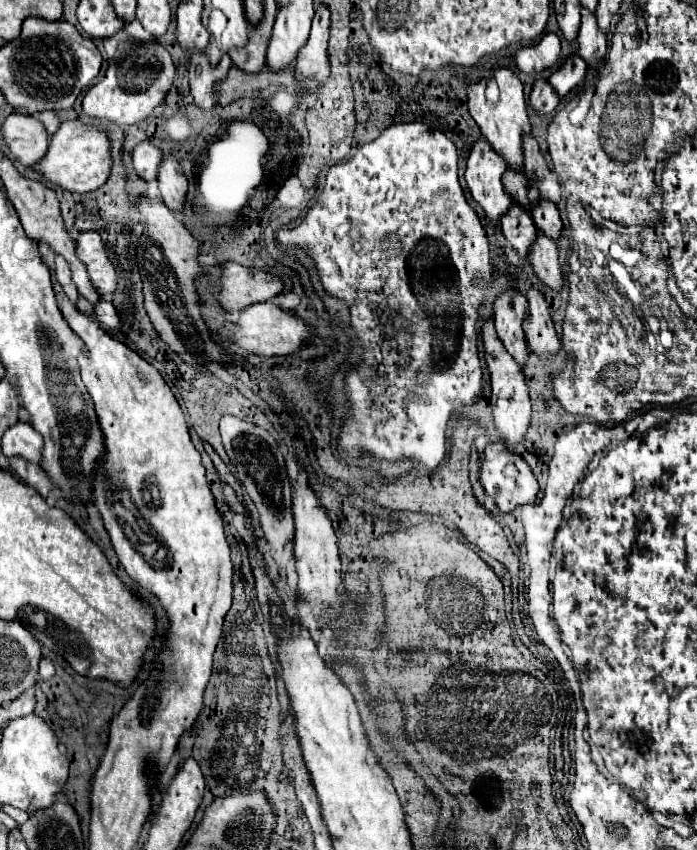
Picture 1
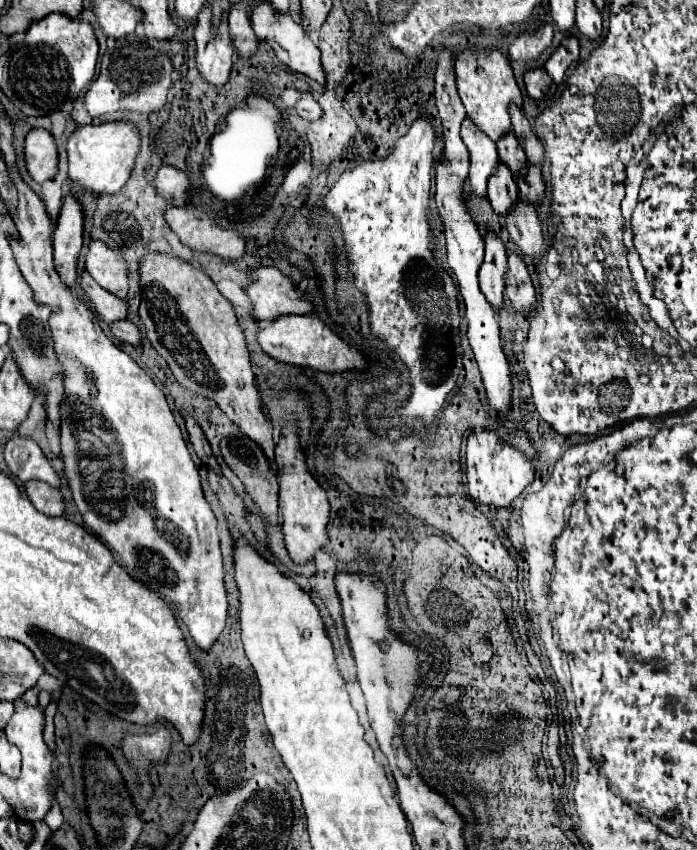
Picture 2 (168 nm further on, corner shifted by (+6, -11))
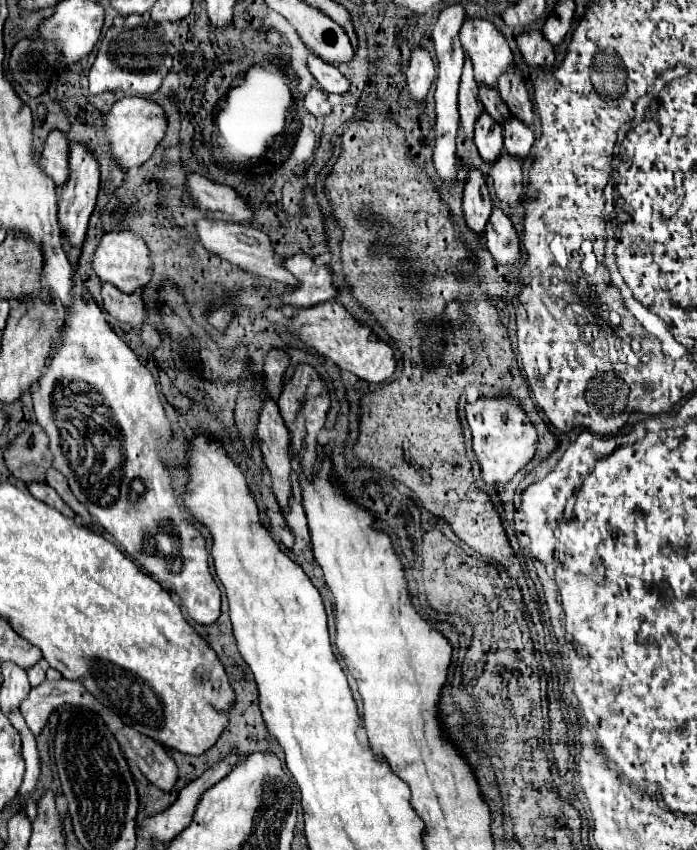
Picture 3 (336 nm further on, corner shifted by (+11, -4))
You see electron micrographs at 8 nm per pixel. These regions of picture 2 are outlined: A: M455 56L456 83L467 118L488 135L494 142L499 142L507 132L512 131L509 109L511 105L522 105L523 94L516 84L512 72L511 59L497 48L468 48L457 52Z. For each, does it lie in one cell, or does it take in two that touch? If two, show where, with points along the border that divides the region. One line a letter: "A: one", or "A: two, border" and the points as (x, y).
A: one

